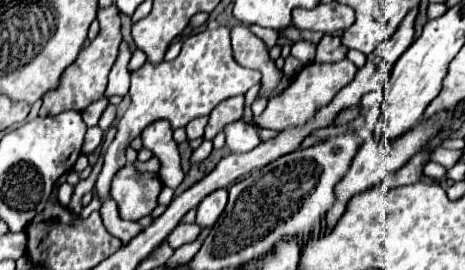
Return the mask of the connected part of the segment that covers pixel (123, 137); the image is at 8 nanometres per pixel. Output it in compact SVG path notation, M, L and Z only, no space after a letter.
M221 26L217 30L203 30L199 34L193 34L183 42L181 54L173 62L159 62L159 64L145 62L139 70L131 74L131 88L129 88L131 104L125 116L117 124L117 134L105 150L103 168L97 176L97 196L103 200L103 206L99 210L103 218L103 226L111 236L119 238L123 246L125 242L131 242L135 234L143 232L143 226L137 222L121 220L115 202L107 194L109 194L111 178L119 168L125 166L125 150L131 144L131 140L137 138L143 132L143 128L147 128L155 120L167 120L171 124L171 130L183 128L187 126L189 120L211 114L211 110L219 102L237 94L245 94L253 84L261 80L261 74L257 70L243 68L233 60L229 32L231 30L227 26Z

